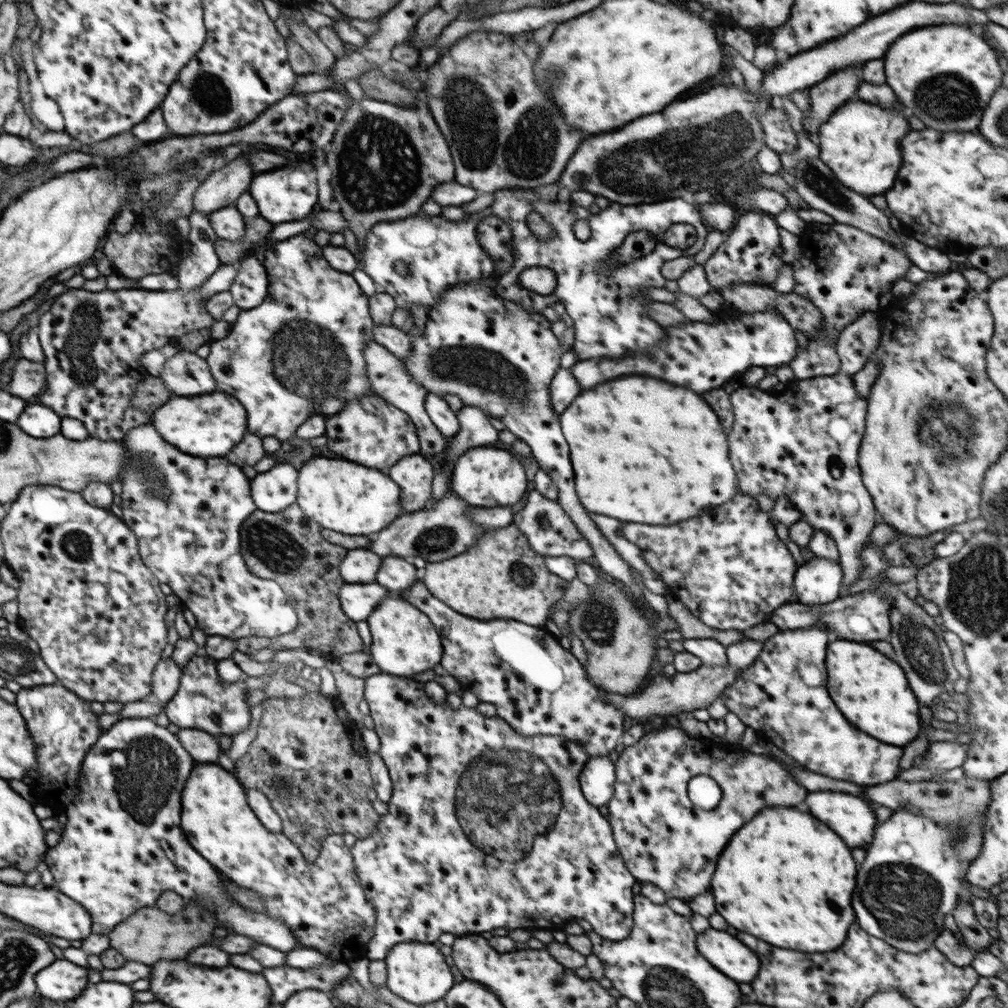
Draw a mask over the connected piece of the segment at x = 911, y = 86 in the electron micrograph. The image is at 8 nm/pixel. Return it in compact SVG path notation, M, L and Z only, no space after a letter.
M940 24L940 26L924 26L912 30L898 40L892 42L888 52L884 54L886 64L886 84L894 90L906 108L912 110L926 126L946 131L976 131L982 113L992 98L996 88L1002 85L1004 72L998 63L996 49L990 45L983 35L972 34L968 26L958 24Z

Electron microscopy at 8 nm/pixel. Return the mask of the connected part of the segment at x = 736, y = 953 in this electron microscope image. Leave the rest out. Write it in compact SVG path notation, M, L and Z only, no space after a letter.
M708 928L697 934L696 944L700 955L736 982L752 982L758 974L756 954L728 932Z

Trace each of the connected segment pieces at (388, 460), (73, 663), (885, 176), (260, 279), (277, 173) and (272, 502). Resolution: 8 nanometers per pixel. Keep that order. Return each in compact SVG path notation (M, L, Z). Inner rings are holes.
M375 393L358 402L350 400L339 412L327 416L324 435L328 449L338 454L336 458L385 472L405 456L419 452L416 431L408 414Z
M30 485L21 490L20 496L16 501L7 505L7 513L4 521L1 523L2 542L6 547L6 564L14 572L20 582L17 589L17 601L19 617L24 620L24 630L28 636L38 643L40 653L38 656L46 663L46 666L52 670L55 679L60 681L61 686L73 691L79 698L84 698L91 702L116 702L126 705L128 702L140 700L148 696L154 690L154 668L157 668L162 656L162 650L166 648L166 622L164 614L168 610L166 606L166 596L162 594L158 580L150 572L150 569L140 560L138 554L138 542L136 535L120 518L116 518L114 513L106 508L94 506L78 492L64 490L59 486L50 485Z
M852 98L848 99L835 113L832 113L825 124L820 125L816 143L820 149L820 160L834 171L836 179L857 194L866 195L868 199L870 196L884 195L894 185L898 171L902 166L900 140L908 132L910 132L910 122L906 120L902 110L896 110L896 108L888 110L876 103L862 102L862 100Z
M255 257L243 258L237 266L239 274L229 291L234 304L241 310L250 310L265 301L268 294L267 271Z
M304 161L293 162L294 166L286 164L286 168L282 170L274 170L274 172L266 172L260 174L258 180L252 180L250 186L250 194L256 200L256 205L260 208L260 216L272 225L278 225L280 222L300 221L310 214L310 210L316 204L316 196L318 196L318 188L316 188L316 170Z
M288 459L277 463L267 472L257 474L252 481L252 497L256 501L258 509L267 513L277 513L296 503L298 496L298 466L299 461Z

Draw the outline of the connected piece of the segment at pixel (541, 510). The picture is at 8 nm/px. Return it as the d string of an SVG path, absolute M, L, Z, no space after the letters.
M536 490L526 494L524 508L516 511L513 523L526 535L529 545L542 556L568 556L574 557L578 561L583 561L593 555L593 548L586 540L586 537L580 533L578 527L566 511L554 500L544 498Z

